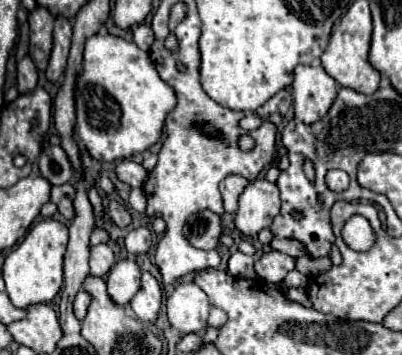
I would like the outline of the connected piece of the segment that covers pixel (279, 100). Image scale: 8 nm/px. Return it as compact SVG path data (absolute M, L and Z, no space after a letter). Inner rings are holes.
M283 88L281 92L277 92L267 104L263 104L261 108L259 108L259 116L269 116L269 114L273 114L273 112L279 112L279 114L287 114L287 110L291 108L291 104L293 104L293 98L291 98L291 92L289 92L289 88Z

